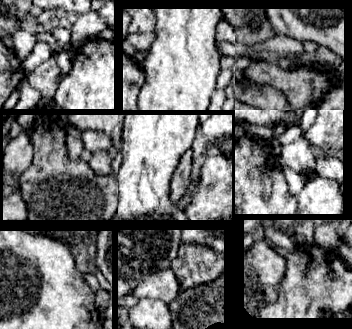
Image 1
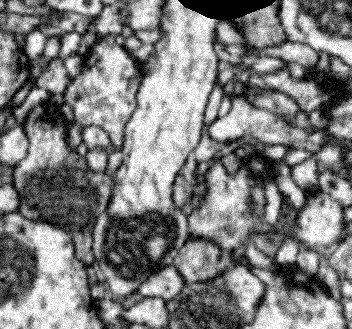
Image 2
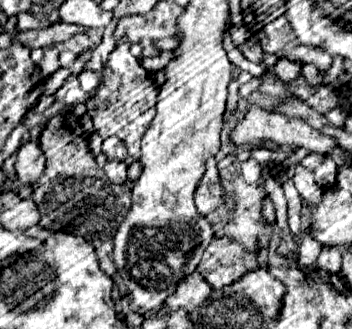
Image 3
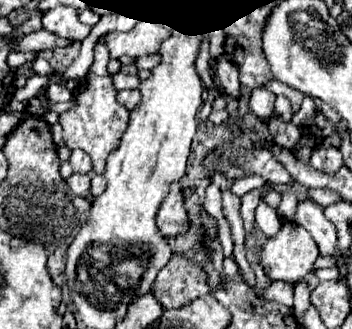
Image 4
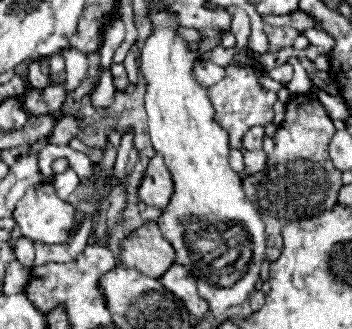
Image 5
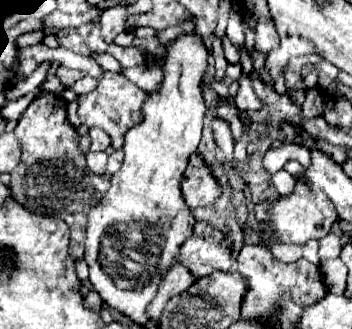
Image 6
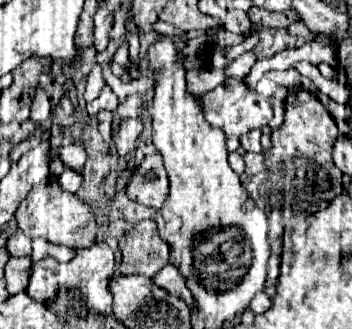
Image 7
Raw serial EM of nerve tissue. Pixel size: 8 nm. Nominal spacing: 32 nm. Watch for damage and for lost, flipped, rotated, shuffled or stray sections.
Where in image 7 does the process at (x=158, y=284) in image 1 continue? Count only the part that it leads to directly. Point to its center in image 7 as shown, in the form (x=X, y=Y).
(x=170, y=279)

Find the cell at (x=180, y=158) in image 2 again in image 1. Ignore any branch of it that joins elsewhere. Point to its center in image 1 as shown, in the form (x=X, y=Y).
(x=138, y=236)

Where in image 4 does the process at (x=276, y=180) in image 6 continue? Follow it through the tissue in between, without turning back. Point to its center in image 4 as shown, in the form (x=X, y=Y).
(x=267, y=220)

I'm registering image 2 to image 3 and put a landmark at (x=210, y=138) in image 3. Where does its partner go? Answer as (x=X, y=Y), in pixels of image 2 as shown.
(x=192, y=131)

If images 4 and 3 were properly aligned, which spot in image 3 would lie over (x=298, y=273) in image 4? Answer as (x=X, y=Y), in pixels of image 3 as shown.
(x=344, y=235)

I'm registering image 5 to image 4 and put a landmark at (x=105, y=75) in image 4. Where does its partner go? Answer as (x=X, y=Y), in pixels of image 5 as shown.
(x=236, y=50)

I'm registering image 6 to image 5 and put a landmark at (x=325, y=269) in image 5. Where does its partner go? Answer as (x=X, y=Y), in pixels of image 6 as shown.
(x=26, y=269)

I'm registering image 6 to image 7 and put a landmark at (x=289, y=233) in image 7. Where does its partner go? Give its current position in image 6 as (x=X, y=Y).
(x=62, y=233)

